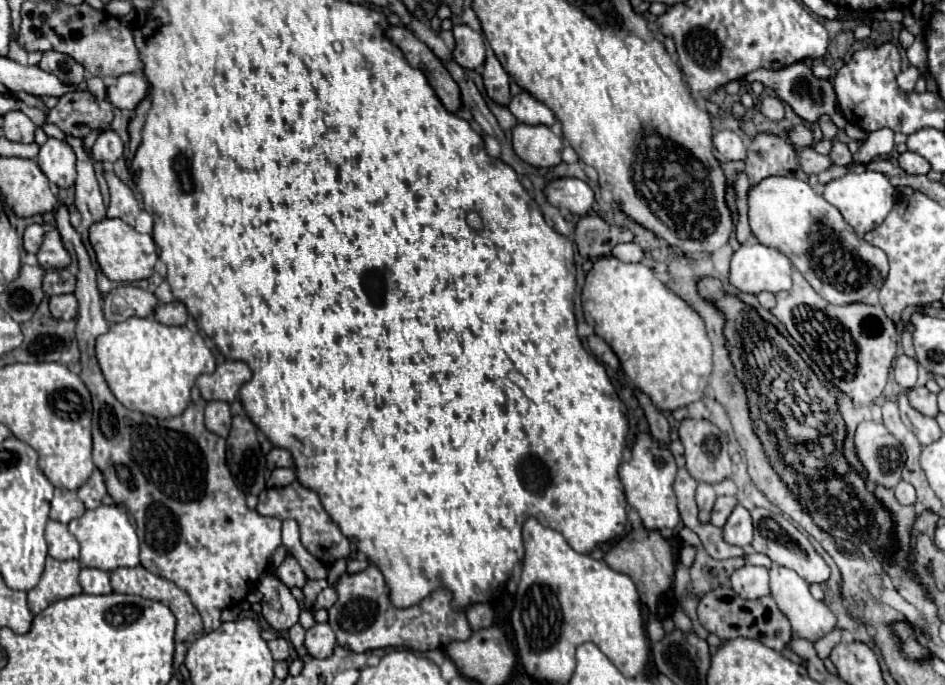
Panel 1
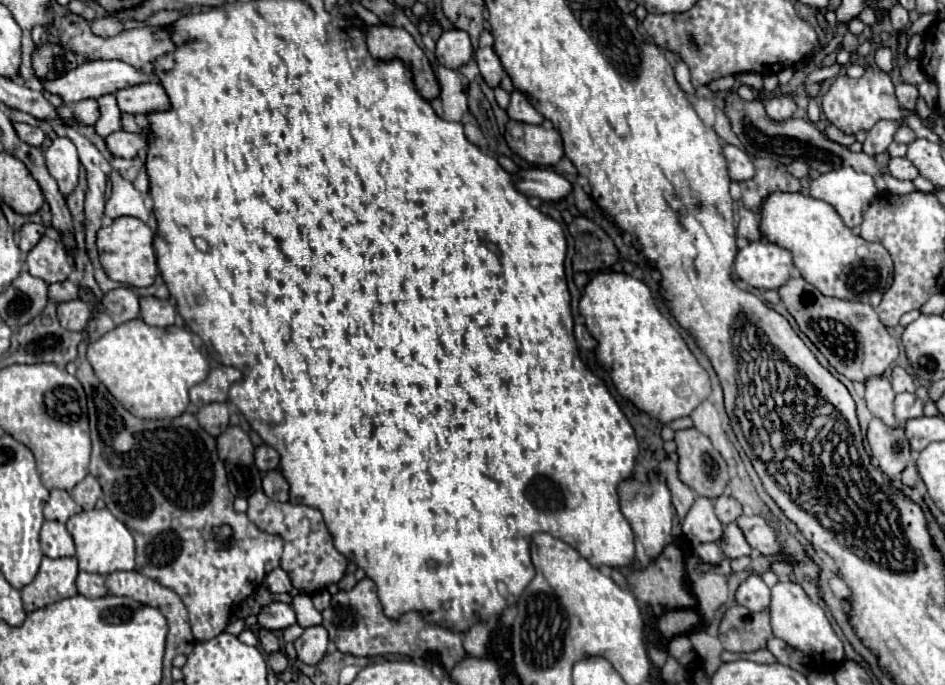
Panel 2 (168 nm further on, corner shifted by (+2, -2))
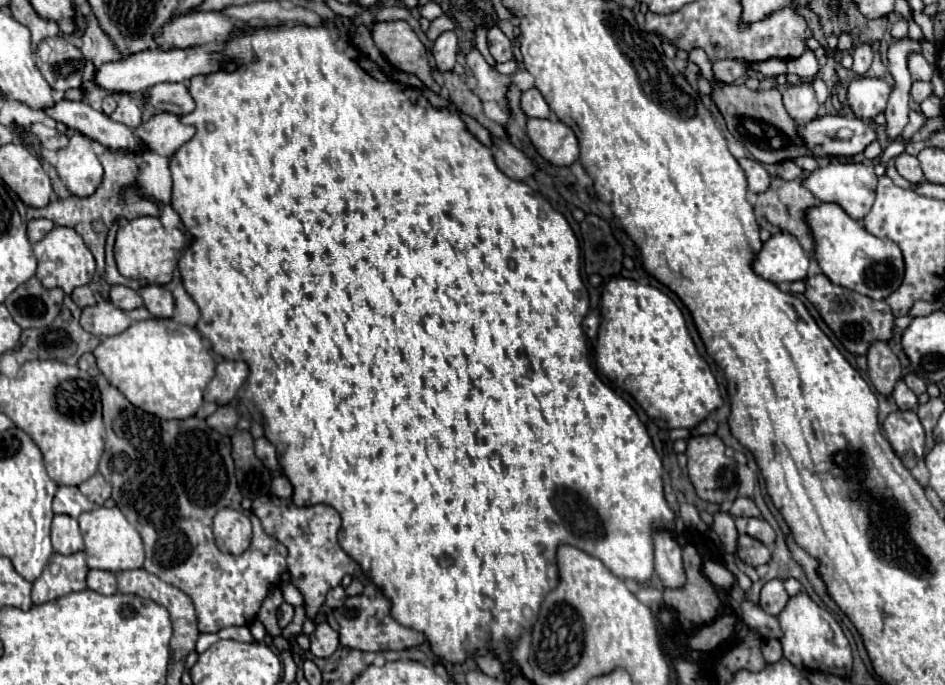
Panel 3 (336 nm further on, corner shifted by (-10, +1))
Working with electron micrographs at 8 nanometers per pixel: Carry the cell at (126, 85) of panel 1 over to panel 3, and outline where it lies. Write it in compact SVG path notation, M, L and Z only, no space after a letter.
M158 83L150 87L144 101L156 111L174 115L186 115L194 109L194 101L186 89L186 83Z

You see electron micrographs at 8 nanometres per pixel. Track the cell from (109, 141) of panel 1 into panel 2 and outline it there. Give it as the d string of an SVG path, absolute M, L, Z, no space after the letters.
M120 130L106 138L108 150L120 158L136 158L140 150L148 148L148 142L150 142L150 132L134 134L134 132Z

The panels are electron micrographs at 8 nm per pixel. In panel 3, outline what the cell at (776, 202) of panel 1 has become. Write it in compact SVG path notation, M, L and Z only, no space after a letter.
M836 203L808 207L804 219L816 243L814 259L834 285L852 289L872 299L886 299L900 287L904 277L904 259L900 247L894 241L874 237L864 227L860 227L858 221L848 217L848 213Z

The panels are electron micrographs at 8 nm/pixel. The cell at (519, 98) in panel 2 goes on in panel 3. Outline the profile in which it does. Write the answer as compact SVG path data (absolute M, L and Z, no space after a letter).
M538 89L522 93L522 109L528 117L550 117L550 107Z

